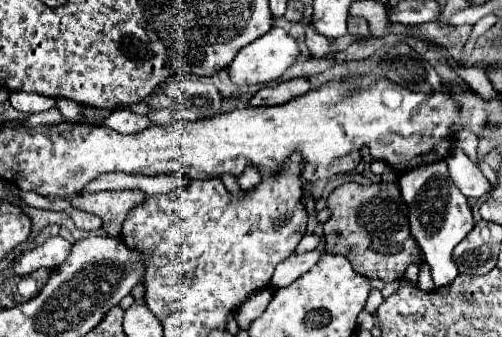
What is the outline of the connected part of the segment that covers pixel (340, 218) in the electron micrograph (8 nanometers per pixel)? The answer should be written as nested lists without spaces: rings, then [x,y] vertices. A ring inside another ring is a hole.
[[[348,182],[338,186],[330,194],[330,200],[334,200],[334,214],[328,222],[324,222],[324,250],[346,256],[354,272],[366,278],[392,282],[402,278],[412,262],[422,264],[418,244],[408,232],[408,210],[400,196],[398,184],[380,182],[362,186]]]

